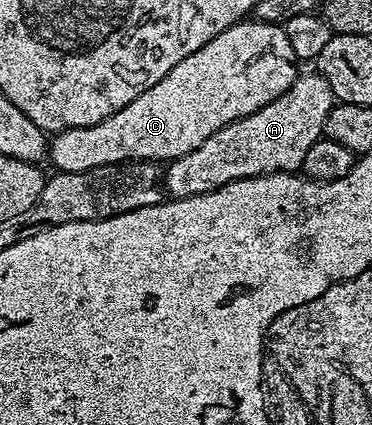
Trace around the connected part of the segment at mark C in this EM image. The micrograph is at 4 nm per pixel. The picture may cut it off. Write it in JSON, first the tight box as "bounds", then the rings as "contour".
{"bounds":[49,19,295,172],"contour":[[[244,19],[189,54],[185,62],[177,62],[157,86],[149,86],[125,110],[117,110],[117,114],[92,128],[54,133],[49,140],[49,160],[60,172],[93,170],[106,164],[124,164],[126,160],[176,160],[189,150],[197,150],[205,138],[217,134],[229,122],[245,118],[285,94],[295,81],[295,67],[293,46],[289,46],[282,26]]]}

